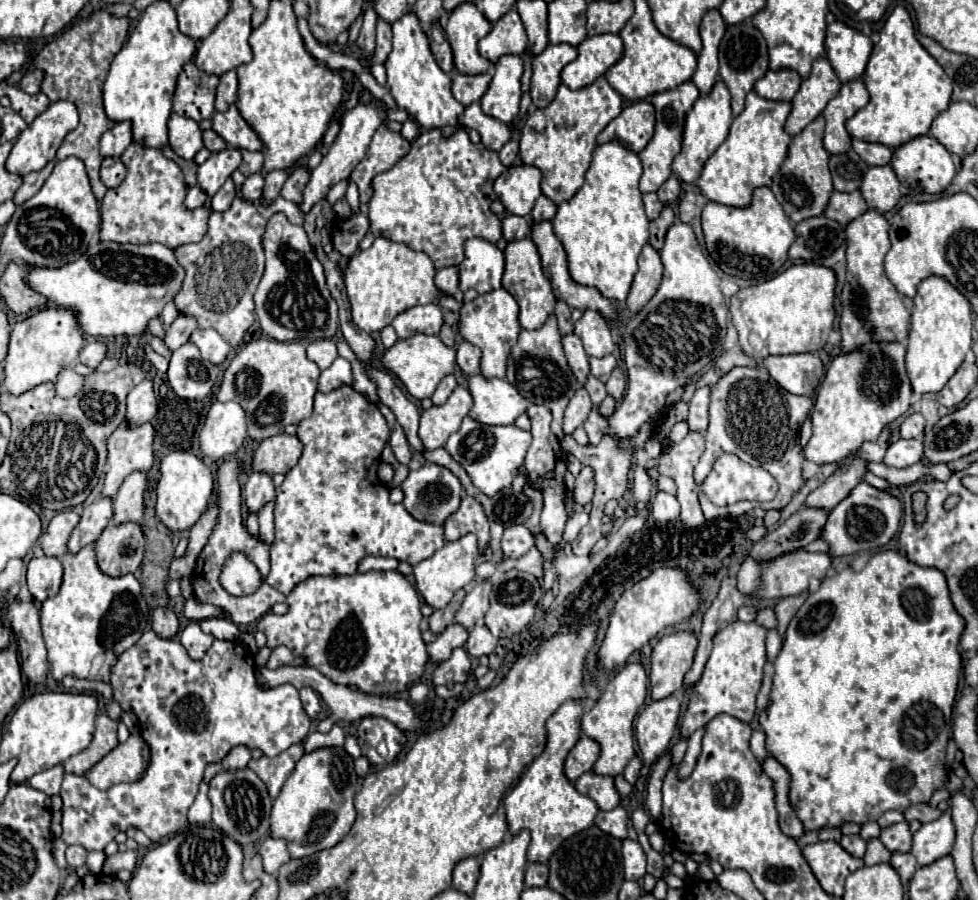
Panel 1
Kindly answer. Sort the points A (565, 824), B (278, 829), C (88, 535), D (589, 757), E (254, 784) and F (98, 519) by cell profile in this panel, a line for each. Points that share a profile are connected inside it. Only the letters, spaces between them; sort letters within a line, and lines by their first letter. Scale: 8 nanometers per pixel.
A
B
C F
D
E

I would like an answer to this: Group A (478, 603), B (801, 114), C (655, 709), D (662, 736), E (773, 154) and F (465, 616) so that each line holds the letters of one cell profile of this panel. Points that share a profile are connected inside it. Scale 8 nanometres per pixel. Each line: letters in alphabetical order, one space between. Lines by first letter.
A F
B
C D
E

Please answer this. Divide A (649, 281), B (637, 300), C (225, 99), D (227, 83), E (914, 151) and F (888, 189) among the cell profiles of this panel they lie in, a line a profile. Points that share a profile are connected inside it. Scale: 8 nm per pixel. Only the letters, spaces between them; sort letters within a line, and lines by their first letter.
A B
C D
E
F

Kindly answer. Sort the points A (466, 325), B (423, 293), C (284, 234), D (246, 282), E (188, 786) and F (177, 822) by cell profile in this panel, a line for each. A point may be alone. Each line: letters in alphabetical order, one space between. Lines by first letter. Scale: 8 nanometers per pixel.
A
B
C
D
E F

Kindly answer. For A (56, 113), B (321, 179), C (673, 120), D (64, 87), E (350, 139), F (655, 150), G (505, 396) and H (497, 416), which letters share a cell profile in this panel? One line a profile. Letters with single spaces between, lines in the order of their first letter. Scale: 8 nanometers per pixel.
A
B E
C F
D
G H

